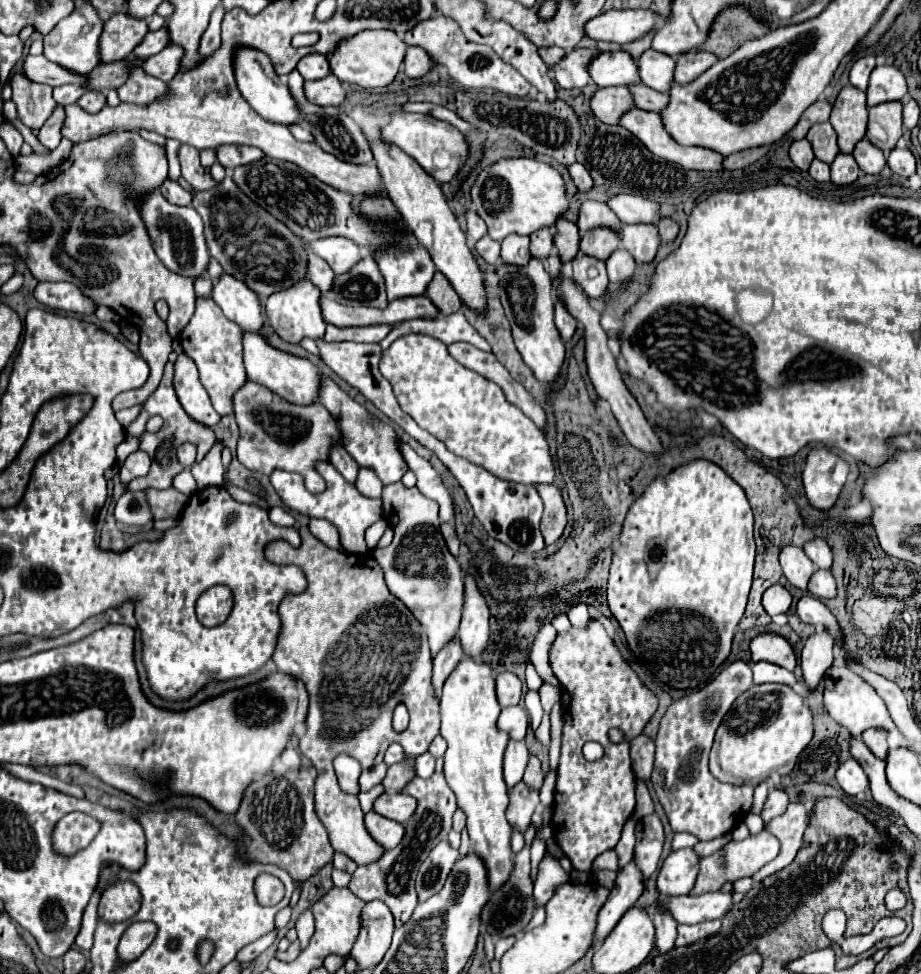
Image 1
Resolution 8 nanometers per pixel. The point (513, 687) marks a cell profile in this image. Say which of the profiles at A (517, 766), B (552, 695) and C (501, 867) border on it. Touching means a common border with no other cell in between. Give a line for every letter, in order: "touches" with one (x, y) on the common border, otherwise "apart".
A: apart
B: apart
C: touches (495, 692)

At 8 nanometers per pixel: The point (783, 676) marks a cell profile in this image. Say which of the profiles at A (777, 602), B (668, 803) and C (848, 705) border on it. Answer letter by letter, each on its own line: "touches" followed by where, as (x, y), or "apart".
A: apart
B: touches (752, 674)
C: apart

